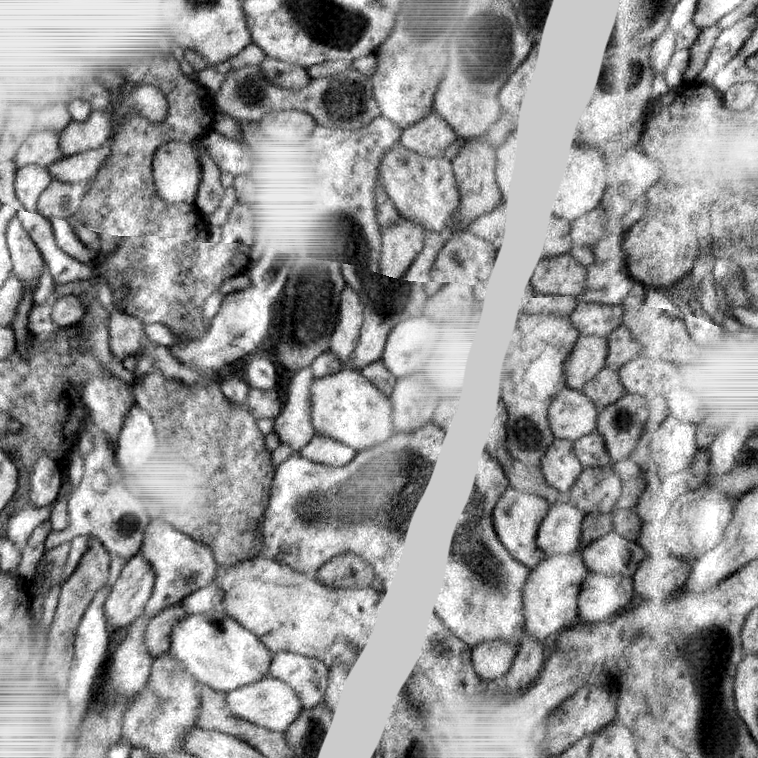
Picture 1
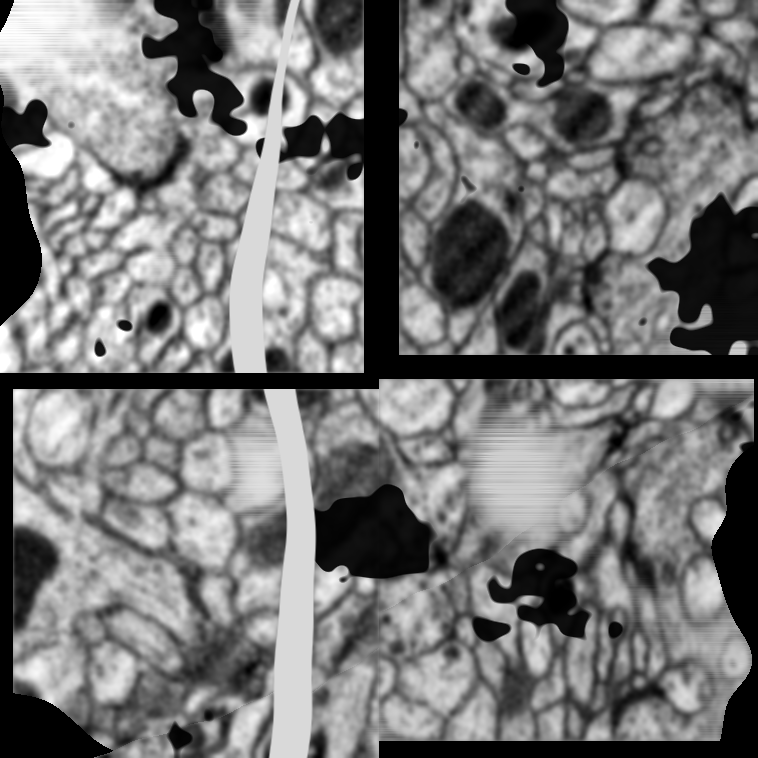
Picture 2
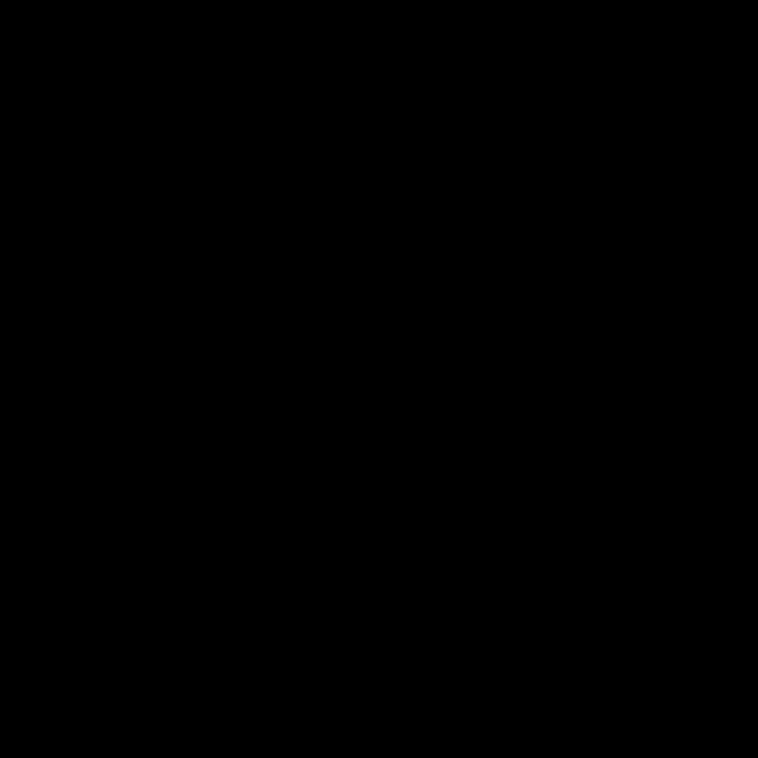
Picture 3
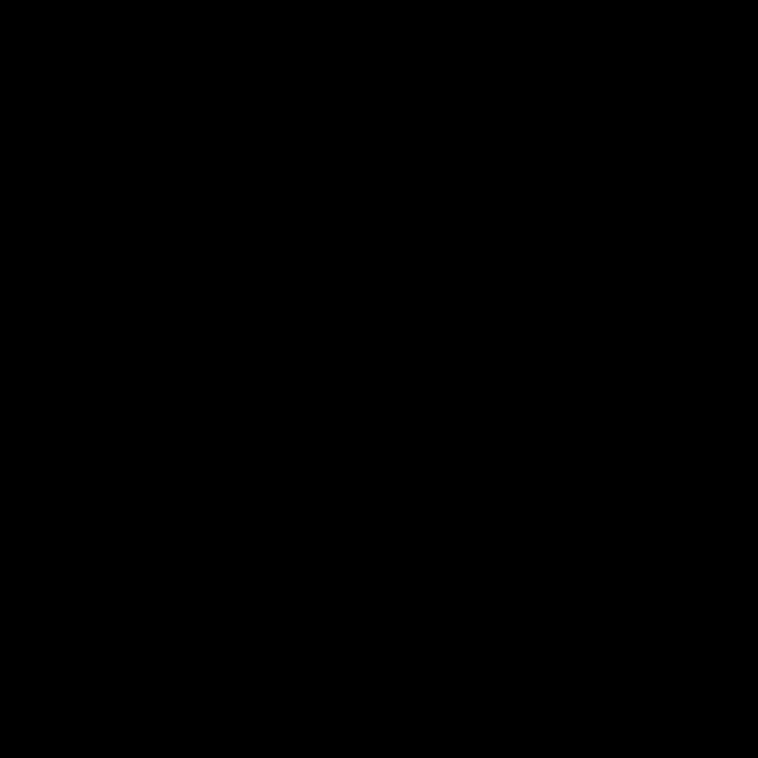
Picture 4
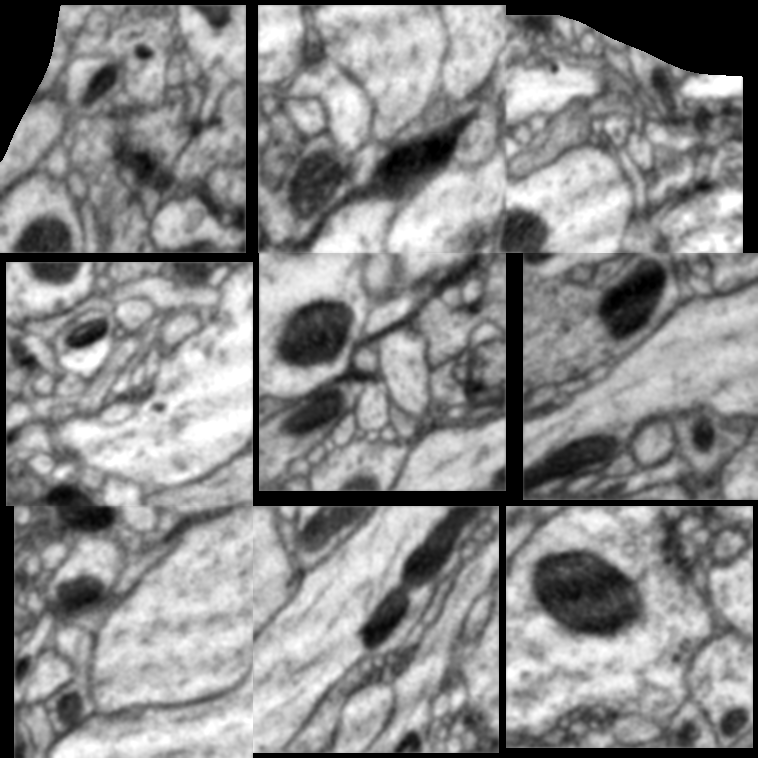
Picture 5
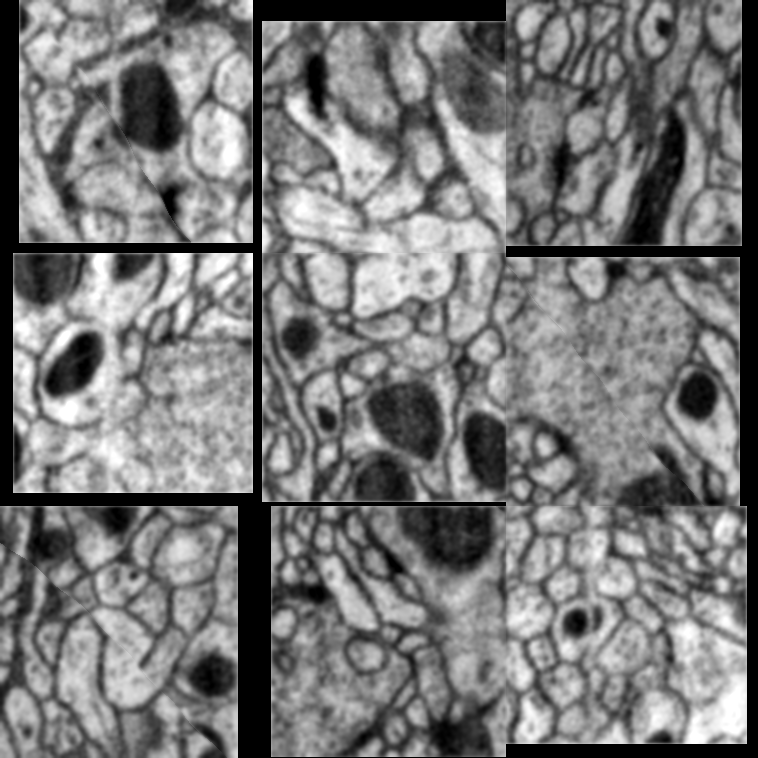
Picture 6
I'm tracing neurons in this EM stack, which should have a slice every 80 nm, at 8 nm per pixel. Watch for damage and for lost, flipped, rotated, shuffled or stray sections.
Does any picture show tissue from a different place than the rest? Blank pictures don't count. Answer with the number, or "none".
5

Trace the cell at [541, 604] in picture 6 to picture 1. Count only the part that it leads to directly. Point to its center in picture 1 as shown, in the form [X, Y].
[573, 415]

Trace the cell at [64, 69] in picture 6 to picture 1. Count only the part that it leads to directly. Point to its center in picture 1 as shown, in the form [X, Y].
[551, 598]

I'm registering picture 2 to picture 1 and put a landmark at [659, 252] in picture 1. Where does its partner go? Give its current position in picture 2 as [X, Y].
[139, 150]

